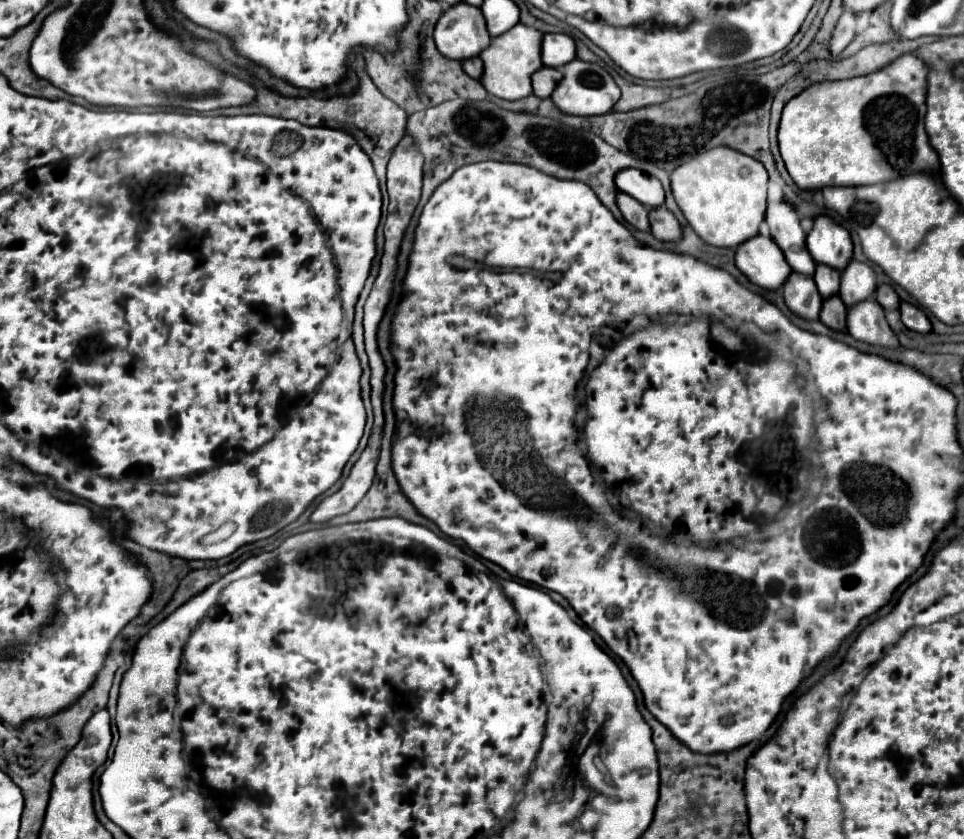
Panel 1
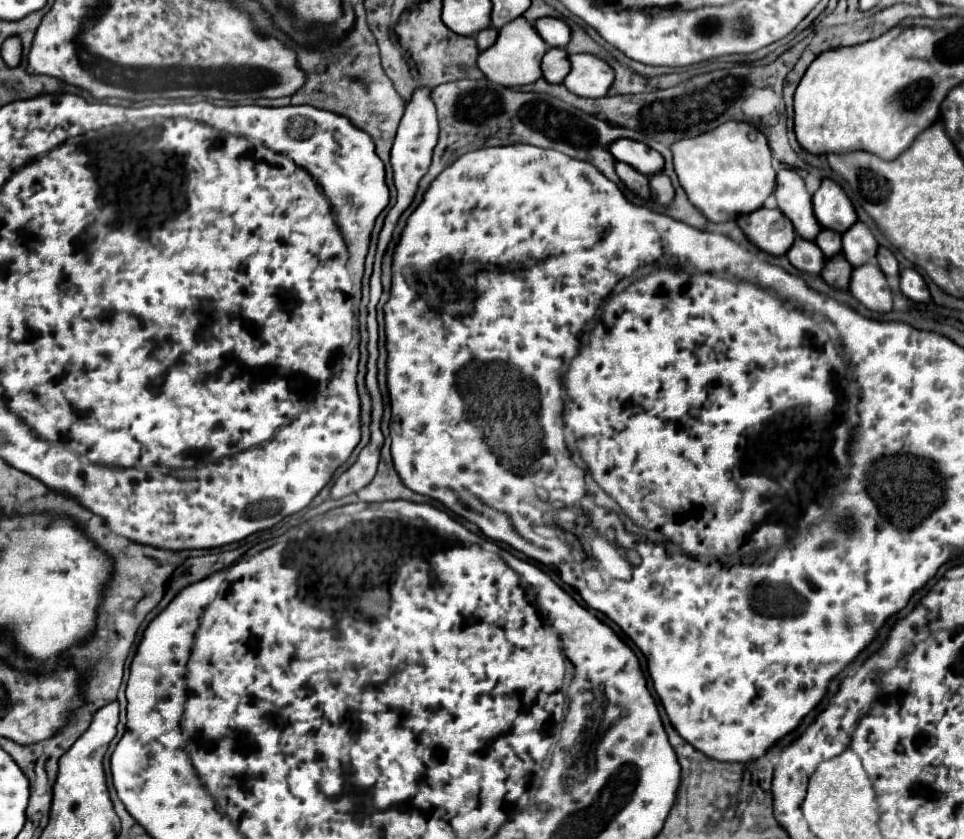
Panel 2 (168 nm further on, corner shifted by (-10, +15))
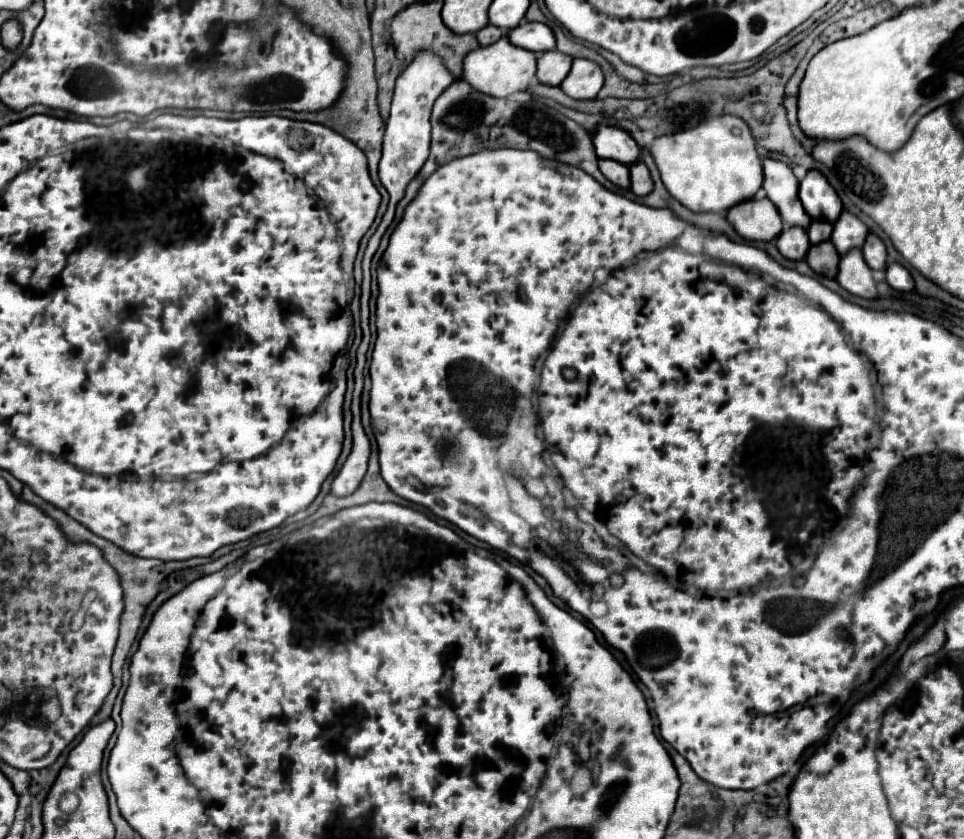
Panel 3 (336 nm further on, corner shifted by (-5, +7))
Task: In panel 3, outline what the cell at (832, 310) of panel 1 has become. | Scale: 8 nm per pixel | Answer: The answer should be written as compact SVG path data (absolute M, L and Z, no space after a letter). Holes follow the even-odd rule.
M825 241L821 245L815 245L809 249L807 253L807 263L809 267L823 275L823 277L829 277L829 279L835 279L837 273L839 273L839 253L837 249L833 247L831 241Z

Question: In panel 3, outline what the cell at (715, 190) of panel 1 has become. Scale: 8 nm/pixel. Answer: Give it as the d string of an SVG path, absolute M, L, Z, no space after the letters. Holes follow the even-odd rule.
M721 115L707 119L689 131L677 135L663 135L653 141L651 153L655 157L655 163L659 167L667 191L693 213L727 213L727 209L743 201L755 199L757 191L763 185L763 159L755 149L755 139L747 123L739 117Z

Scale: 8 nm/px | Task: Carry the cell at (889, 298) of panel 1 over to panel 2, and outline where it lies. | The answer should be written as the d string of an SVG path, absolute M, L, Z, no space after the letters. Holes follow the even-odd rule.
M878 247L876 259L878 259L880 269L882 269L886 275L898 275L898 273L900 273L900 269L898 269L898 261L896 261L896 257L892 255L890 249L886 249L886 247Z

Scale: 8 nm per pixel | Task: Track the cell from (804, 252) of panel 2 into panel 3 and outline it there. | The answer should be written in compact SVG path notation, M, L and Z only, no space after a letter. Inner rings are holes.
M791 227L785 229L779 237L777 237L777 249L783 257L791 259L791 261L803 261L807 257L807 249L811 247L809 239L807 239L807 231L803 231L801 227Z

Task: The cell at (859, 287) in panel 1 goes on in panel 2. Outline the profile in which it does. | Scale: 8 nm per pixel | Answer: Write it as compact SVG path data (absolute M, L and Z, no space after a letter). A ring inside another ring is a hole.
M856 221L848 231L842 233L842 253L852 267L876 261L876 249L878 243L868 225L862 221Z

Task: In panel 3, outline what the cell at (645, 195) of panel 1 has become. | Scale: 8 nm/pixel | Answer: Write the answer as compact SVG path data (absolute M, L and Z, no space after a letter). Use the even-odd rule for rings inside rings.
M601 125L599 129L595 129L593 145L599 159L613 159L623 165L633 165L641 159L639 145L629 137L629 133L617 127Z

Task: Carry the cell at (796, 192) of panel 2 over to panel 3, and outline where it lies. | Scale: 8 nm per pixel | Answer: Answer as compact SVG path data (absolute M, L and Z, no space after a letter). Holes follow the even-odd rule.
M765 159L763 171L765 171L763 189L765 189L767 197L779 209L779 215L781 215L785 227L807 229L807 225L811 225L811 217L805 213L805 209L799 201L799 181L793 175L791 167L783 161Z

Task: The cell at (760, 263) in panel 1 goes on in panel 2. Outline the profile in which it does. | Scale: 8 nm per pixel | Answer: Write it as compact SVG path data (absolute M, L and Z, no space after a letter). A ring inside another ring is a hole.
M756 209L738 217L740 229L766 253L784 255L796 239L794 225L780 209Z

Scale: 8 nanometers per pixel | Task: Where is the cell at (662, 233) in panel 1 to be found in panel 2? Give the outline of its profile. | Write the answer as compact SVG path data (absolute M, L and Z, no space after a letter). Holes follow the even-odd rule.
M656 173L650 177L650 193L660 205L668 205L674 199L674 187L666 173Z

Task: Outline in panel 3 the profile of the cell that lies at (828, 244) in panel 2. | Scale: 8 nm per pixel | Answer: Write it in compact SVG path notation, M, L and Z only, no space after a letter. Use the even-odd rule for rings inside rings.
M811 221L811 227L807 229L811 245L819 245L823 241L829 241L831 239L831 229L833 229L833 225L827 223L827 221Z

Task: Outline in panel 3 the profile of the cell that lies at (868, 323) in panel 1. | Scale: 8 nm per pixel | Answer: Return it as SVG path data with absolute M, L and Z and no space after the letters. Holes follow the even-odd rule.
M861 249L849 251L845 257L841 257L839 273L837 273L839 285L863 299L877 299L877 283L871 277L871 269L867 267Z

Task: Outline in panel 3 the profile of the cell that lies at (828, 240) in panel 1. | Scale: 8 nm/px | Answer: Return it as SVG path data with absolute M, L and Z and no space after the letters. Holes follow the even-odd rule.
M809 171L807 177L801 181L799 199L811 219L823 217L823 221L835 223L839 213L843 211L839 195L819 171Z

